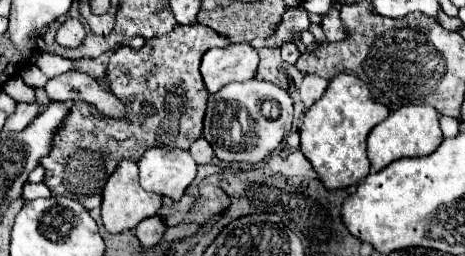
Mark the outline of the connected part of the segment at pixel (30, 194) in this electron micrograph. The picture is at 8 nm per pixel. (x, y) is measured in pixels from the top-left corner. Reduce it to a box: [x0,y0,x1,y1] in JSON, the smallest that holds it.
[22,183,50,201]

